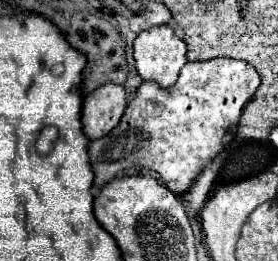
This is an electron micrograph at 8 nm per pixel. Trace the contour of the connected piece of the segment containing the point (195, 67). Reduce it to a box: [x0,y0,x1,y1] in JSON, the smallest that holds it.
[87,58,261,194]

